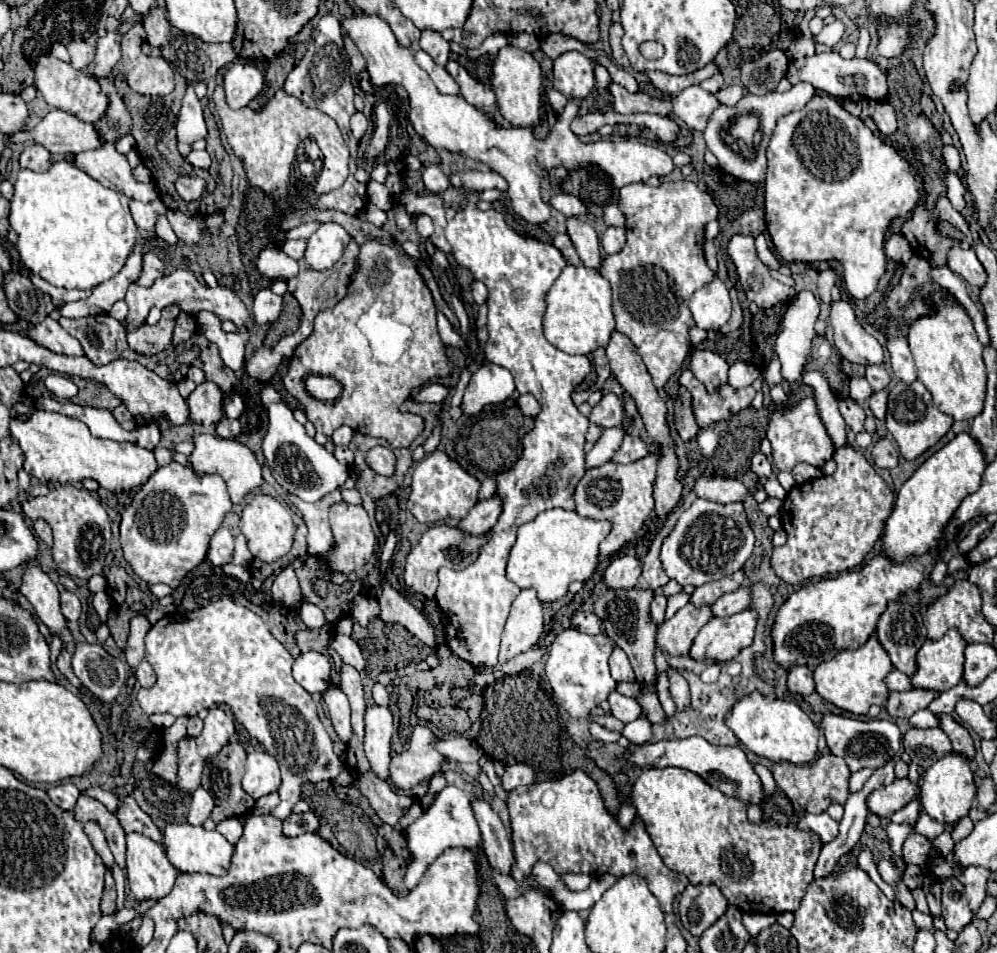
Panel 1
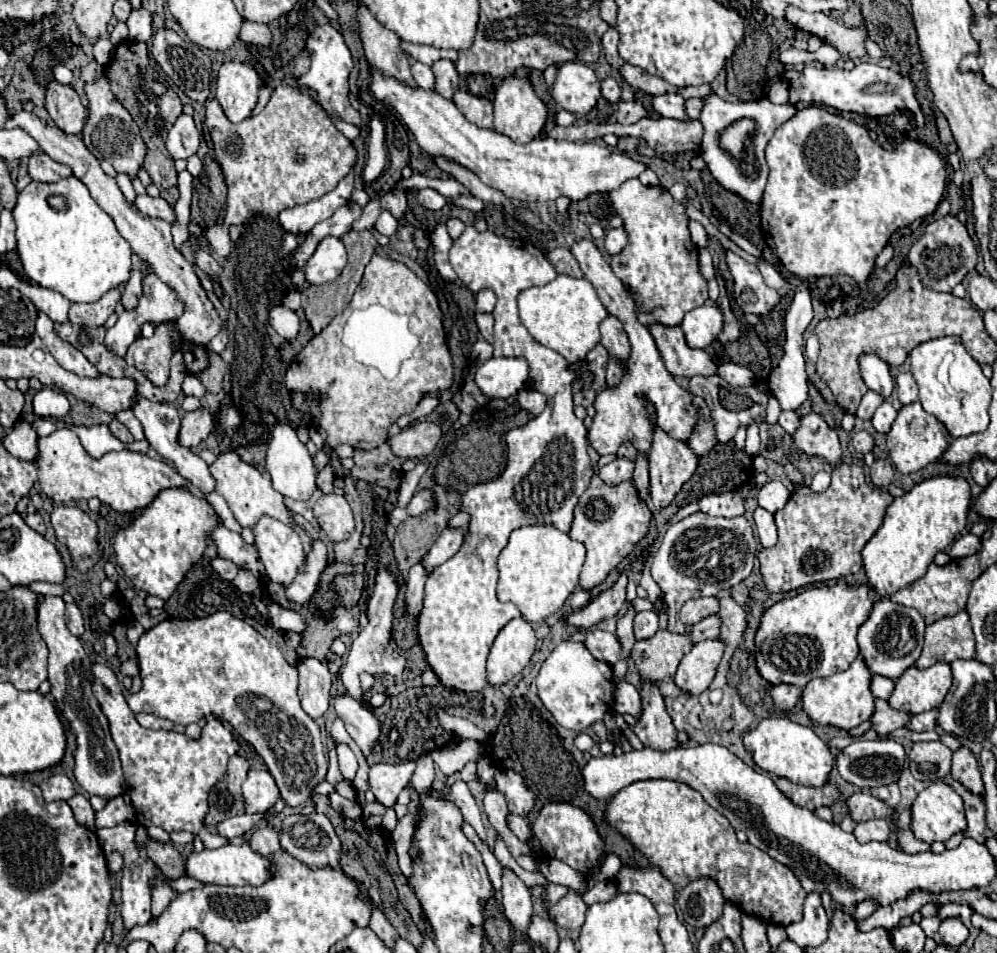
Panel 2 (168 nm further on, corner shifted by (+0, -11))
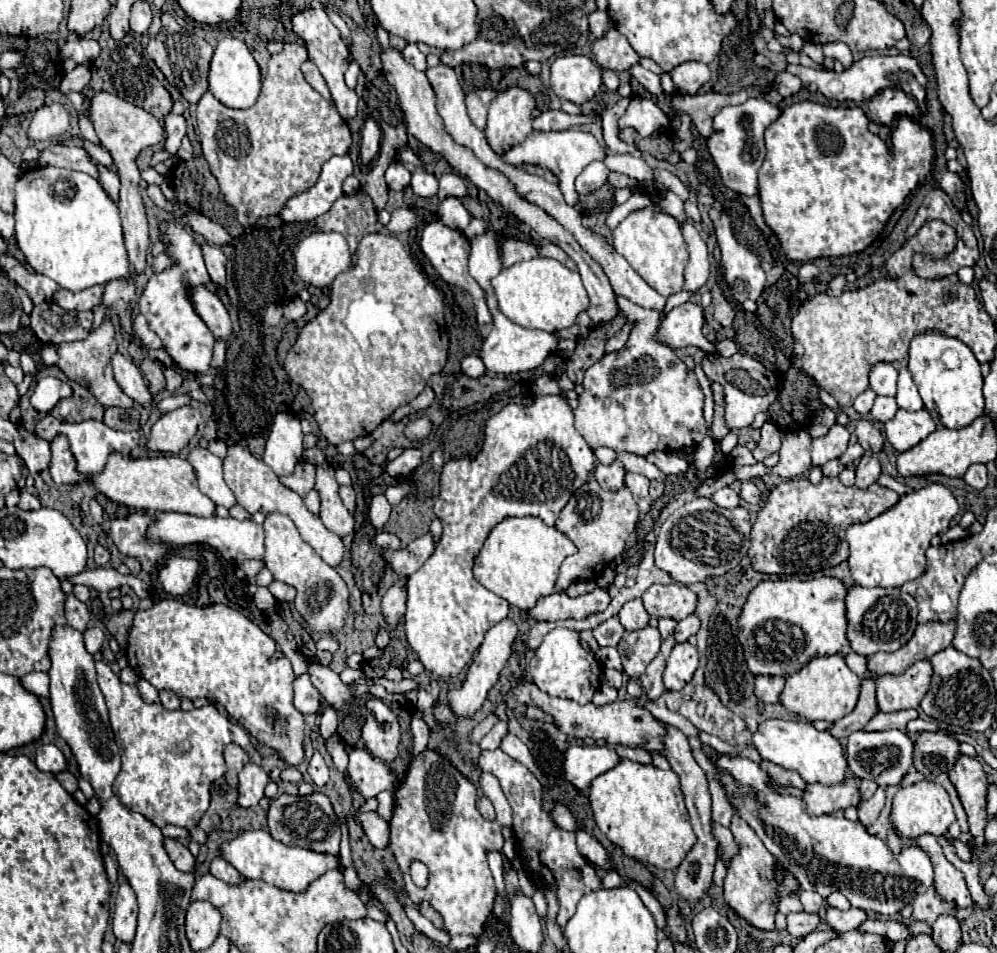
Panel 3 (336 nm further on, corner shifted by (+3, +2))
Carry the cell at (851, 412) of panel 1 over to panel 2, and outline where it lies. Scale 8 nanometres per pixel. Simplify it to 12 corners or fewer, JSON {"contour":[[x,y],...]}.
{"contour":[[857,431],[851,443],[857,453],[871,451],[873,437],[867,431]]}

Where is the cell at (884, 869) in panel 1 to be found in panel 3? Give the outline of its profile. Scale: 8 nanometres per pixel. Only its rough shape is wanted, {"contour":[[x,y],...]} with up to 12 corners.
{"contour":[[832,892],[826,898],[828,908],[848,910],[850,902],[844,894]]}

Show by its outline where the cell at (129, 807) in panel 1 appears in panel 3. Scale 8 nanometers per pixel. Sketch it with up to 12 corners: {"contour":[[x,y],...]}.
{"contour":[[166,838],[164,846],[180,872],[194,872],[196,858],[188,846]]}

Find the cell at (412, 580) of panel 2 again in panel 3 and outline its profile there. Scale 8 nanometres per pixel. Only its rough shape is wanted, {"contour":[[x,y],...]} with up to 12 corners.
{"contour":[[398,580],[380,602],[388,626],[406,612],[404,580]]}

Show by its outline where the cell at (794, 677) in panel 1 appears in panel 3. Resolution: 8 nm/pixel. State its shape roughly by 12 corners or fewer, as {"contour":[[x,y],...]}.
{"contour":[[756,676],[754,694],[764,704],[778,702],[784,678]]}

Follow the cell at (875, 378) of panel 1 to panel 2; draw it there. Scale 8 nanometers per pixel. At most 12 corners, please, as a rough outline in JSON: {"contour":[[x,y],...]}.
{"contour":[[867,391],[857,409],[859,419],[871,419],[885,399]]}

